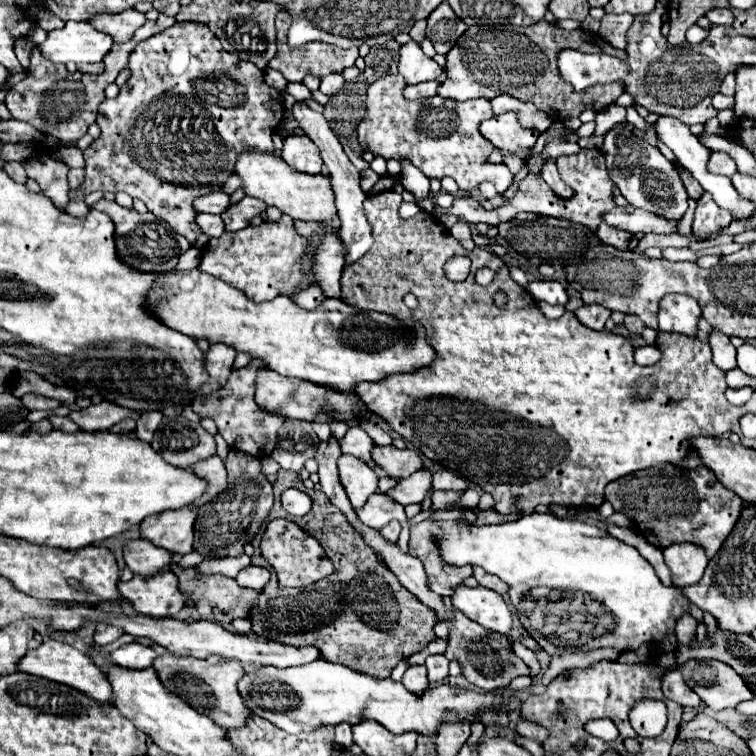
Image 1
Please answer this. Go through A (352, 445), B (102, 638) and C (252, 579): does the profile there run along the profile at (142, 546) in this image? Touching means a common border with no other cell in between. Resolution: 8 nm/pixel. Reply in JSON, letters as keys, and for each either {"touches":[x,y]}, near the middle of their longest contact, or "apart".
{"A":"apart","B":"apart","C":"apart"}

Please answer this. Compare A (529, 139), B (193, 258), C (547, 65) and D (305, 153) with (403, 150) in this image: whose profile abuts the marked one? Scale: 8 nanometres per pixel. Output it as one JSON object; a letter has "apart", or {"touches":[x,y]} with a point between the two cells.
{"A":{"touches":[482,134]},"B":"apart","C":{"touches":[467,99]},"D":"apart"}

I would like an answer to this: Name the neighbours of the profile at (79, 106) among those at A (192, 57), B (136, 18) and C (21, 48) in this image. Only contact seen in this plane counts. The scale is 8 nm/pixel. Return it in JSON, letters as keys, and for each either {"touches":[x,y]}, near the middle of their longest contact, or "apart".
{"A":{"touches":[145,39]},"B":{"touches":[133,34]},"C":{"touches":[30,56]}}

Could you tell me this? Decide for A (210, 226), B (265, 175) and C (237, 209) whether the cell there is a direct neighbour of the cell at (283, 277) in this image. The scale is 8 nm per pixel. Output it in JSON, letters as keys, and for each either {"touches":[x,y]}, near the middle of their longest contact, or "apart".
{"A":{"touches":[217,236]},"B":{"touches":[288,215]},"C":{"touches":[237,230]}}

